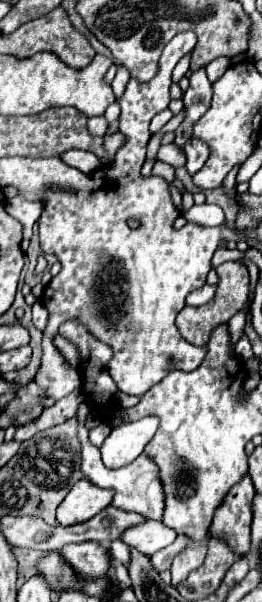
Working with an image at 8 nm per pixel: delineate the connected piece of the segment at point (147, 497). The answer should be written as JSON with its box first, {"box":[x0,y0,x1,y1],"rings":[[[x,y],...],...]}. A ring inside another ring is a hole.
{"box":[77,404,165,520],"rings":[[[81,404],[79,410],[77,410],[77,418],[79,418],[79,438],[81,438],[81,454],[83,454],[83,462],[81,462],[83,474],[93,484],[115,490],[115,498],[111,502],[115,508],[121,508],[125,512],[141,514],[147,520],[161,520],[163,518],[163,510],[165,510],[165,492],[163,492],[163,482],[161,482],[161,476],[159,476],[159,466],[147,454],[141,454],[137,460],[133,460],[125,468],[117,468],[117,470],[105,468],[103,462],[101,462],[99,448],[93,446],[89,442],[89,438],[87,438],[87,428],[85,428],[87,414],[89,414],[89,406]]]}

